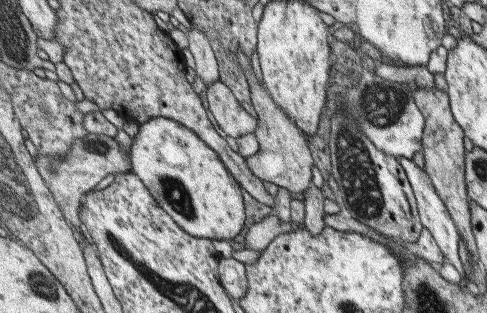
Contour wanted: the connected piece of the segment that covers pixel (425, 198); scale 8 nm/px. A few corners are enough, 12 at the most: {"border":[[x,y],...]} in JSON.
{"border":[[399,157],[420,224],[461,276],[459,231],[431,179]]}

